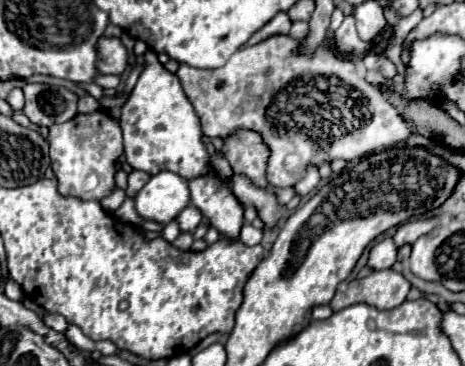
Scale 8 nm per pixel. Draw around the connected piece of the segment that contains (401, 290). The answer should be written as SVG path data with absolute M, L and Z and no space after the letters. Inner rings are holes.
M381 270L371 272L365 278L351 280L343 290L337 290L329 306L333 312L343 310L351 304L369 304L379 310L391 310L405 302L407 294L411 290L409 280L395 270Z

